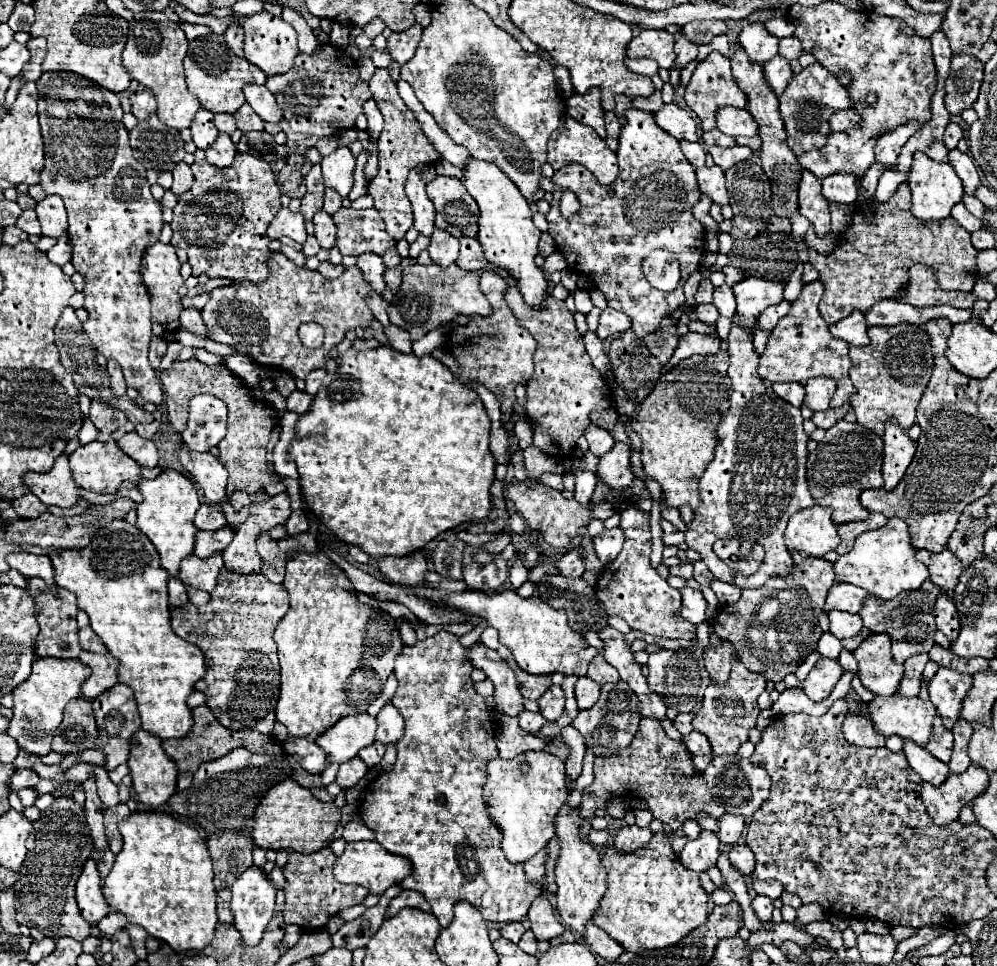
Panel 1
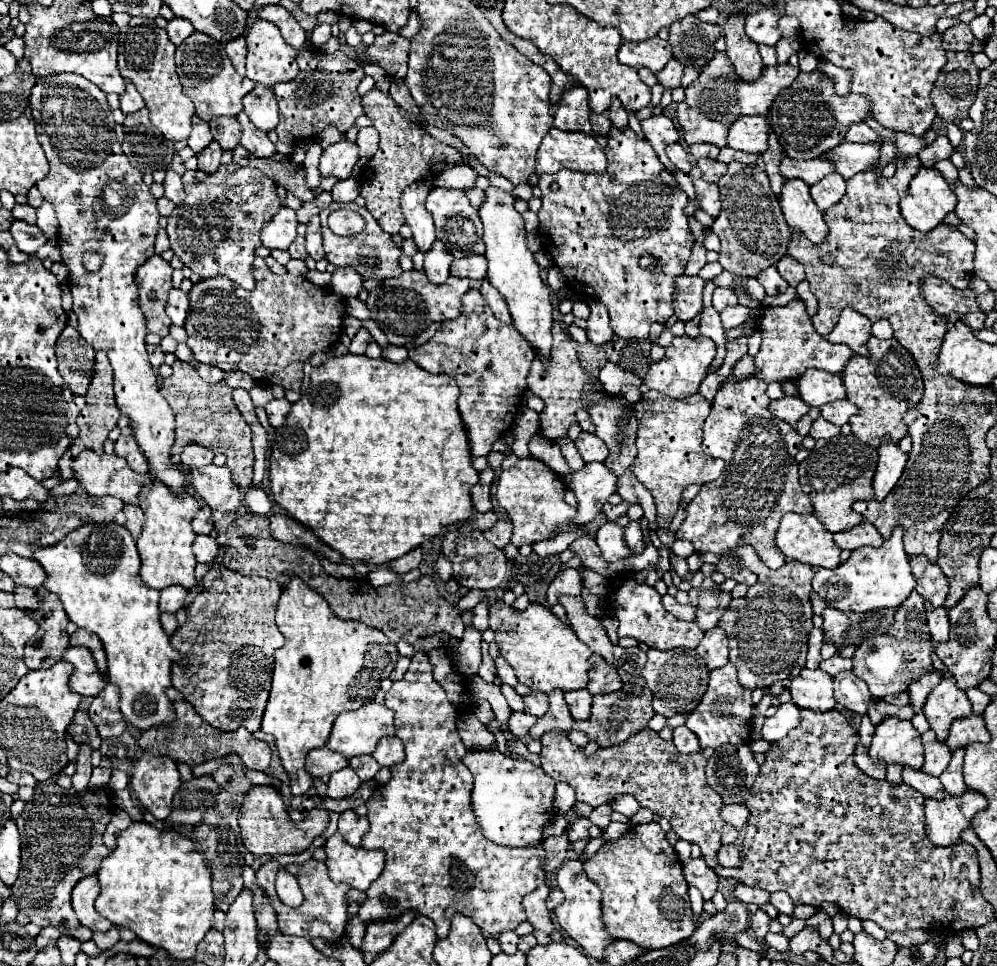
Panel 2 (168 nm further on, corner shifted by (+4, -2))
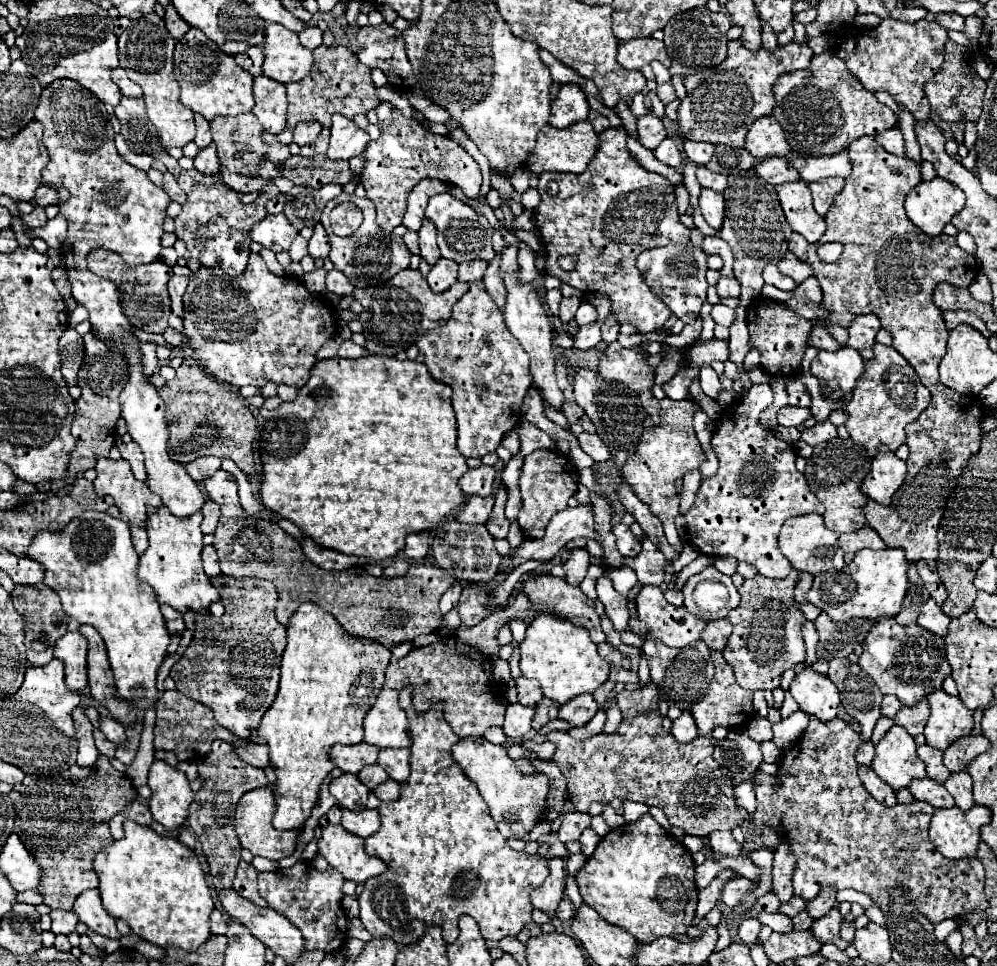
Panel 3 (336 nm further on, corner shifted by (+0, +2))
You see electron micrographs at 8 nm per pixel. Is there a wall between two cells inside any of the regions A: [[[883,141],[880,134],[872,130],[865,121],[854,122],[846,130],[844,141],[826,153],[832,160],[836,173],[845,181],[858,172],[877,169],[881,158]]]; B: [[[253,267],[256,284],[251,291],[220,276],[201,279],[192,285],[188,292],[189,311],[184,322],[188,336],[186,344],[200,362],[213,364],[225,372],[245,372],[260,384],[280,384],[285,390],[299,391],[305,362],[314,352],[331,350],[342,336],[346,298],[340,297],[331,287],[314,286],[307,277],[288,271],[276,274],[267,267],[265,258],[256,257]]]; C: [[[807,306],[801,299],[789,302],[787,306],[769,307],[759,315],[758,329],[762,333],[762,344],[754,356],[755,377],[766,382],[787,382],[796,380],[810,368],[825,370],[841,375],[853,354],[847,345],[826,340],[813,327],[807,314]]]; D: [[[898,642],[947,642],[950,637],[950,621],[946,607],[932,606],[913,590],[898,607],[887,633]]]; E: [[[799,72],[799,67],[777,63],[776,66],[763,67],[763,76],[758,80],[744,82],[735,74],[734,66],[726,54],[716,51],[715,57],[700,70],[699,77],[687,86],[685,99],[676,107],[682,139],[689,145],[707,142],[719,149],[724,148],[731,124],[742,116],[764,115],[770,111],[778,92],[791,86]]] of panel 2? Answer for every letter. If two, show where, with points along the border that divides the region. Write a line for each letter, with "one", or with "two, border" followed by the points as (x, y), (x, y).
A: two, border (844, 141), (861, 143), (872, 140), (881, 141)
B: one
C: one
D: two, border (924, 601), (925, 623), (932, 639)
E: one

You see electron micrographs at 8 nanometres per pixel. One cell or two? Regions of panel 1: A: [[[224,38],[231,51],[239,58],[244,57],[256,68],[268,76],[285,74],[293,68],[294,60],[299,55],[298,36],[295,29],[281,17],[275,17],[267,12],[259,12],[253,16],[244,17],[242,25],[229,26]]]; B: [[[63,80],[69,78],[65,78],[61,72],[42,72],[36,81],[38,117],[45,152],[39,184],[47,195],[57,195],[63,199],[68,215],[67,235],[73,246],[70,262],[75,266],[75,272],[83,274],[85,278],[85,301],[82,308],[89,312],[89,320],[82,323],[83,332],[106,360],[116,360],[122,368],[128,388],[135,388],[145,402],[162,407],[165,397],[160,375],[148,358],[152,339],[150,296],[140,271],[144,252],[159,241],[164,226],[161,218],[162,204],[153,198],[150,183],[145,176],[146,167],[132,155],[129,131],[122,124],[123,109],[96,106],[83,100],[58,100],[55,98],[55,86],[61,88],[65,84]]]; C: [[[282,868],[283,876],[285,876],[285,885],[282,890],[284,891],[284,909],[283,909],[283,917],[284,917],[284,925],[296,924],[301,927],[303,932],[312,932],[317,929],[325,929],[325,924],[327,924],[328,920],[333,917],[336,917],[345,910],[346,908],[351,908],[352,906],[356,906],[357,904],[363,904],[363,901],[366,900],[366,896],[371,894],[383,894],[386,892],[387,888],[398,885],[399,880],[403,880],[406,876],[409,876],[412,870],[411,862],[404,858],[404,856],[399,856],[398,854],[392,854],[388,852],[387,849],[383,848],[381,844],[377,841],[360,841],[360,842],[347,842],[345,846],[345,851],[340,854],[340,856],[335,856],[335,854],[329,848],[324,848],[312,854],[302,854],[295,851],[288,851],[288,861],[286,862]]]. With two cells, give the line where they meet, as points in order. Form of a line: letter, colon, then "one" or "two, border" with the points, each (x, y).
A: two, border (242, 25), (243, 41), (244, 56)
B: one
C: two, border (338, 856), (332, 865), (332, 875), (343, 883), (362, 885), (370, 892)

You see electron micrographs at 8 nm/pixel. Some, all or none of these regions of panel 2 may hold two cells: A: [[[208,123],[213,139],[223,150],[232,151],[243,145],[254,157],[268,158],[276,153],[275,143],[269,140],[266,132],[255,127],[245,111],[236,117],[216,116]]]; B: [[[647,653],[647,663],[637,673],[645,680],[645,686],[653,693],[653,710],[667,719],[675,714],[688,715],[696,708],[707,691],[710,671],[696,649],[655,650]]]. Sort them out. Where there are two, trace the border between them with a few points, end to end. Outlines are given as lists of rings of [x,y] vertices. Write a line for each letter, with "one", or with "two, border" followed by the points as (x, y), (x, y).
A: two, border (236, 116), (239, 125), (240, 144)
B: one

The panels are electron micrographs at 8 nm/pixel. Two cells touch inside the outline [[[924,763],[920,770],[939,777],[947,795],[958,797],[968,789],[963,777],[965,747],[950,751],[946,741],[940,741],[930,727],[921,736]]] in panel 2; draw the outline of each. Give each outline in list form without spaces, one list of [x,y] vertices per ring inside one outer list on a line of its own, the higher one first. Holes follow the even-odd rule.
[[[930,727],[921,736],[924,748],[924,763],[920,770],[931,774],[931,776],[941,776],[947,768],[952,751],[948,749],[946,741],[940,741]]]
[[[965,747],[952,751],[947,768],[941,776],[938,776],[943,789],[946,790],[947,795],[952,795],[952,797],[963,795],[963,792],[968,789],[963,777],[964,754]]]

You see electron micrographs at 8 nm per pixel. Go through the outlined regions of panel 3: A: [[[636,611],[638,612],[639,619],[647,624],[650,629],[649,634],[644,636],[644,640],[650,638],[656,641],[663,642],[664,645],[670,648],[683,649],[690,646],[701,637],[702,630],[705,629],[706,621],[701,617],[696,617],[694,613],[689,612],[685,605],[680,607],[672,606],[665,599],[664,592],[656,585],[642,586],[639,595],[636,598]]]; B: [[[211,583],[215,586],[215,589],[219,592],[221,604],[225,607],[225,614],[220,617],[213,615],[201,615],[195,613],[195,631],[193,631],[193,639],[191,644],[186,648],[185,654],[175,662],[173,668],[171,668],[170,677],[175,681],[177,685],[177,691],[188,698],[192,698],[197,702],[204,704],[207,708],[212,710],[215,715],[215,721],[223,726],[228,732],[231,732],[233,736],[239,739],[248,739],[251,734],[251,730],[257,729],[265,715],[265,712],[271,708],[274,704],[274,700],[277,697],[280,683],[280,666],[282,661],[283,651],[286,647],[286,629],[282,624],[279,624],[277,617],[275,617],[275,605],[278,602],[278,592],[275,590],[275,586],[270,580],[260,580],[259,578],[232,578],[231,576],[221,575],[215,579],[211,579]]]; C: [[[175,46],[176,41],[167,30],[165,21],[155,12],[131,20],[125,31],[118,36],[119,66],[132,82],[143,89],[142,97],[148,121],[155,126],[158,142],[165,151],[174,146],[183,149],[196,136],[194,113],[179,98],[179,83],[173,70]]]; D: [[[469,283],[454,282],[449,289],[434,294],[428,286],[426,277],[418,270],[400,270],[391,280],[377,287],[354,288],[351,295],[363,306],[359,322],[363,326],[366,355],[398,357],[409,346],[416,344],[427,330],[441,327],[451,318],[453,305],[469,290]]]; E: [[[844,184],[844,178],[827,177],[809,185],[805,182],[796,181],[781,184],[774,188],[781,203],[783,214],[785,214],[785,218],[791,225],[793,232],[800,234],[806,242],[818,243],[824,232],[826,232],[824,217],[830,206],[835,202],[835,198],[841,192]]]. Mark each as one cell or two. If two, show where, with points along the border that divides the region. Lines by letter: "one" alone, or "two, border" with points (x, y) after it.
A: one
B: one
C: one
D: one
E: two, border (809, 185), (808, 190), (811, 194), (814, 209), (823, 217)

